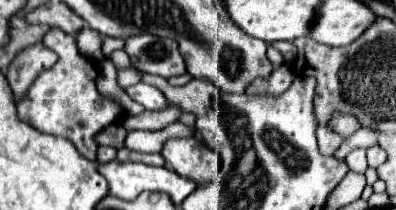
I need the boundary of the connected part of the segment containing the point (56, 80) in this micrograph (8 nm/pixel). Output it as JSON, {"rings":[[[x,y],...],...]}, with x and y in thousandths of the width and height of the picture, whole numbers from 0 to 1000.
{"rings":[[[124,138],[109,176],[109,214],[119,233],[134,233],[149,281],[129,329],[109,338],[88,376],[68,452],[43,490],[43,557],[104,633],[164,652],[199,710],[210,748],[240,767],[245,681],[235,671],[235,643],[265,614],[275,586],[295,576],[306,519],[290,490],[270,481],[260,452],[250,452],[240,405],[250,357],[245,310],[194,243],[184,167],[159,157],[154,138]]]}

